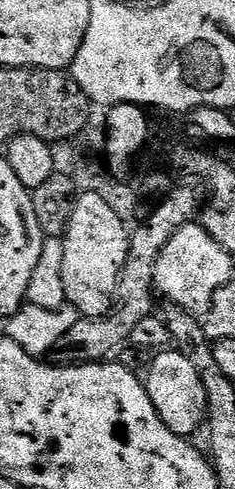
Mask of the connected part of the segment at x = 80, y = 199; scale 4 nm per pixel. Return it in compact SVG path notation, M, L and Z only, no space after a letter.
M82 192L74 200L66 232L61 237L64 248L64 269L60 271L60 276L64 276L66 301L75 307L79 315L87 318L104 318L115 309L114 294L119 293L118 279L124 268L124 260L128 260L130 251L131 231L128 226L126 230L125 220L126 218L113 211L105 197L98 193Z

